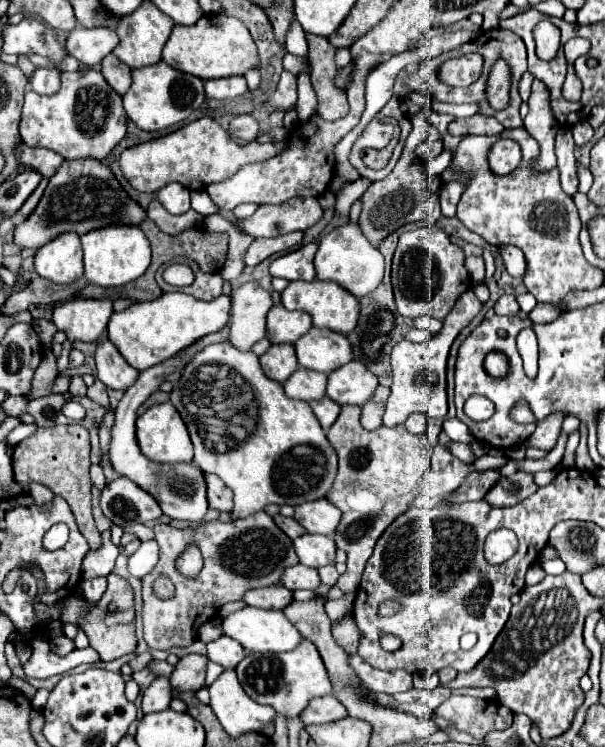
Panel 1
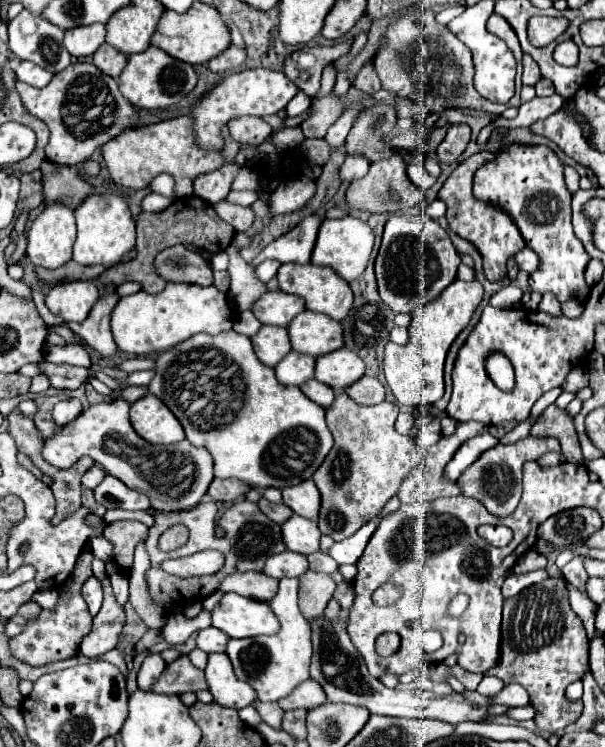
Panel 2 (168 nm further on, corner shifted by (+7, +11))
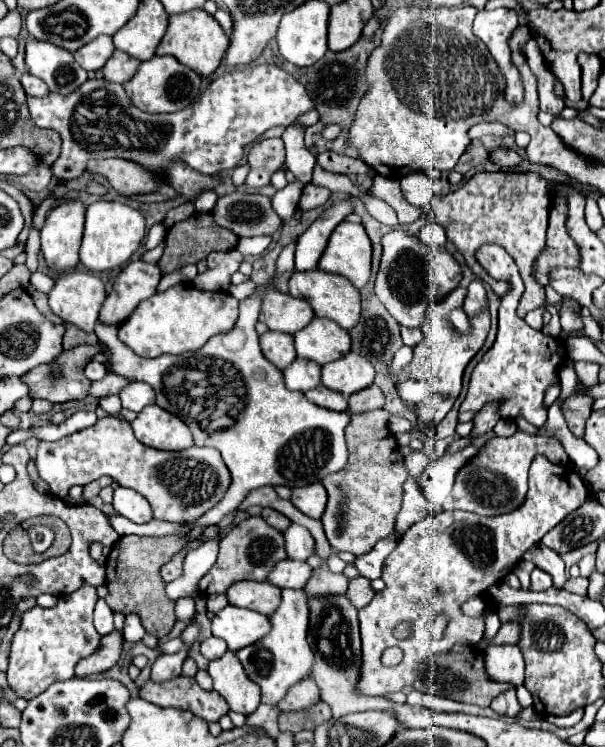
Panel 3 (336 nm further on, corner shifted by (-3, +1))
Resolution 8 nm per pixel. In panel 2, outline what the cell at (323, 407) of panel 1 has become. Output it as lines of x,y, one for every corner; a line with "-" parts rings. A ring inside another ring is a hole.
314,378
308,380
306,384
302,384
300,390
302,390
310,400
314,400
316,404
320,404
322,408
328,408
328,406
334,402
334,390
332,390
330,386
326,386
326,384
314,380

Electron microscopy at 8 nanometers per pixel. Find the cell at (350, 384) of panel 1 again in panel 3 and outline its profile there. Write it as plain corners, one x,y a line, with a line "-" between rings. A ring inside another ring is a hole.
346,354
344,358
322,366
322,384
346,398
358,390
368,388
374,382
372,364
360,354

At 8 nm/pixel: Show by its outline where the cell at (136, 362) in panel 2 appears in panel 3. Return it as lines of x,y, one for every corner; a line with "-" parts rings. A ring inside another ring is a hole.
108,372
102,380
92,382
92,390
90,396
110,396
110,394
118,394
124,386
128,386
130,382
124,382
124,378
118,378
118,374

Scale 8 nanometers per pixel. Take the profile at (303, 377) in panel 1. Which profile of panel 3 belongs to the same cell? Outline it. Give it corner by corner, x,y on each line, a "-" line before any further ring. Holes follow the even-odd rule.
296,358
286,370
284,370
284,382
288,390
308,392
316,386
320,386
320,364
304,358

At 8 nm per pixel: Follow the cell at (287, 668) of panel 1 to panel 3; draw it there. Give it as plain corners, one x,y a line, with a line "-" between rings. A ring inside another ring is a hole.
282,590
282,604
270,616
272,622
270,634
264,636
260,642
236,652
236,656
240,658
246,670
246,676
260,686
264,704
276,706
296,682
310,678
314,666
314,654
306,640
308,618
310,618
310,610
308,610
308,598
304,590

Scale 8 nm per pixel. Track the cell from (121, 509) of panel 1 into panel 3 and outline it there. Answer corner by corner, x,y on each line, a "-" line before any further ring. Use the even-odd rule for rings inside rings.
118,486
114,490
114,502
112,502
114,510
132,520
132,522
138,522
138,524
144,524
144,522
150,522
152,520
152,510
146,502
144,496
140,496
138,492
130,490
130,488
122,488

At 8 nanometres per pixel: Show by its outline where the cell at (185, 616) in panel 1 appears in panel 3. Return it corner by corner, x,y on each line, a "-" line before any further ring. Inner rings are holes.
250,516
246,520
242,520
240,524
236,524
230,532
220,534
216,530
216,526
208,526
204,528
204,532
196,538
190,540
184,550
180,550
170,562
166,562
162,566
162,580
164,582
172,582
178,576
182,576
182,566
184,566
184,558
188,554
188,550
194,550
202,544
202,540
218,540
218,560
216,564
204,574
204,578
200,578
198,582
198,592
204,596
206,594
222,594
226,592
234,582
240,580
266,580
268,574
272,572
272,566
280,560
286,558
286,548
284,548
284,534
272,526
268,526
264,522
262,516

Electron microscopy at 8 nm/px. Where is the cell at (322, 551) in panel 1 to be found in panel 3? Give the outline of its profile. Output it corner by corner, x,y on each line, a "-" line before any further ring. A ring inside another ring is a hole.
292,524
286,532
284,532
284,540
286,540
286,552
288,558
292,560
308,560
312,554
316,554
316,542
312,538
312,534
308,532
308,528

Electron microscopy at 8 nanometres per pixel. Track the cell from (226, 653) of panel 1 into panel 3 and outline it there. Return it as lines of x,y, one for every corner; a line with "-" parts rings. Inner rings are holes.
210,636
210,638
206,638
206,640
202,642
200,652
202,652
204,658
208,658
208,660
216,660
216,658
220,658
220,656
224,656
224,654
228,652
228,646
226,646
224,640

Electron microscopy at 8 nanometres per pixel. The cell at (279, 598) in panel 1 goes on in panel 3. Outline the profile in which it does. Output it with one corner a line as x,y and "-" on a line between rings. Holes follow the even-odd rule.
236,582
234,586
228,588
226,592
228,602
232,606
242,606
242,608
252,608
260,614
274,614
274,610
280,606
282,590
278,586
272,586
270,582

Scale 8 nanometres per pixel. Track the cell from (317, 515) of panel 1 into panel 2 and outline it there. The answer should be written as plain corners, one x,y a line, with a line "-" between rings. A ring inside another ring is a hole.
304,480
296,486
282,488
284,504
292,508
294,514
318,520
318,508
320,508
320,492
312,480

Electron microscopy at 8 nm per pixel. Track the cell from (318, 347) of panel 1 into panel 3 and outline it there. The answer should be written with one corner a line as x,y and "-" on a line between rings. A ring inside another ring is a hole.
314,318
306,328
294,334
300,358
318,362
320,366
340,360
350,352
350,336
344,328
328,318

